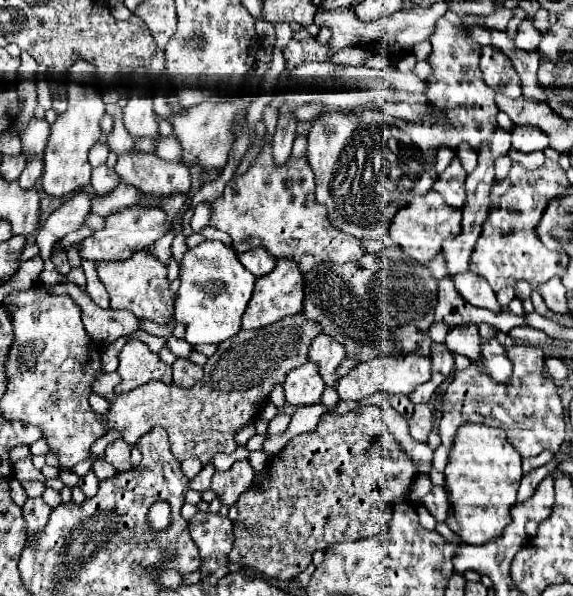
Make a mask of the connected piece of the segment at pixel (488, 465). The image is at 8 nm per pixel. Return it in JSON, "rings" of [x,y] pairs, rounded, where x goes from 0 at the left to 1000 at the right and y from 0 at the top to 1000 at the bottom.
{"rings":[[[827,708],[810,711],[792,732],[792,745],[789,745],[775,795],[778,795],[778,826],[785,836],[782,883],[796,896],[803,896],[806,909],[810,913],[845,913],[859,903],[876,899],[880,886],[894,876],[890,852],[901,846],[901,826],[908,815],[908,802],[911,802],[911,768],[901,758],[901,752],[887,745],[880,725],[873,725],[873,718],[859,718],[848,711],[827,711]]]}

